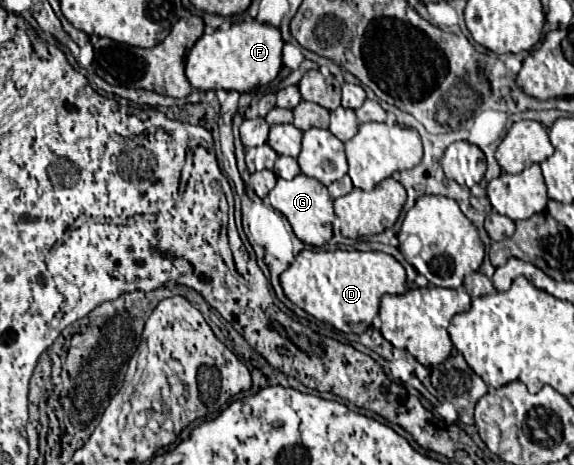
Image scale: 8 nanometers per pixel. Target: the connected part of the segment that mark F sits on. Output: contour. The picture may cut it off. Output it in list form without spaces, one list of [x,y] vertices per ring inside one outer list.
[[[259,21],[235,23],[229,29],[217,29],[211,35],[203,35],[193,49],[187,53],[185,73],[195,89],[233,89],[233,91],[253,91],[259,85],[271,83],[281,69],[281,49],[283,39],[277,27],[269,27]]]

